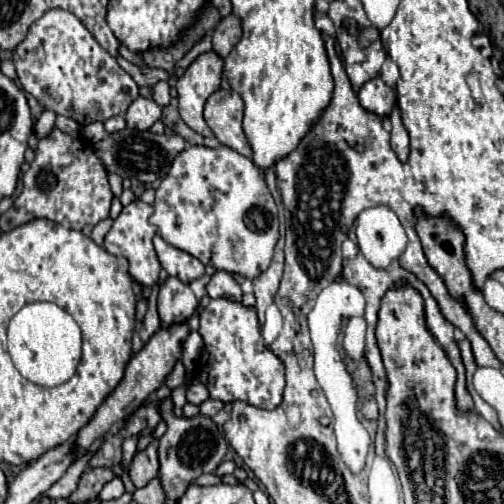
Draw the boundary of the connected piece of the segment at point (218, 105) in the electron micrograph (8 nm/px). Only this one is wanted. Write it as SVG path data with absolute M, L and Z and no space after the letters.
M220 87L208 97L204 105L204 119L222 145L244 157L252 157L252 147L242 131L242 109L242 99L228 87Z

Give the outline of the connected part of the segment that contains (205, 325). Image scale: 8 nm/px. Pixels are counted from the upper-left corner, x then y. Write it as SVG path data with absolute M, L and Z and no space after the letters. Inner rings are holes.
M212 299L200 313L200 335L204 349L196 361L196 377L206 385L212 399L246 401L262 409L280 405L284 391L284 367L264 345L254 307L244 307L228 299Z

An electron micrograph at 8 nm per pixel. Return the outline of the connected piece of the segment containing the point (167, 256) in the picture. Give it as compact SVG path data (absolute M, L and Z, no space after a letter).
M154 235L154 249L160 265L168 271L168 275L180 279L182 283L190 283L204 275L204 265L196 257L168 245L160 235Z

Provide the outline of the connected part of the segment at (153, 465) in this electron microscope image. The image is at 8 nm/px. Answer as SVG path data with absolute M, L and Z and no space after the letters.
M150 443L144 451L134 455L134 461L130 465L130 479L136 489L146 487L154 477L158 477L158 445Z

